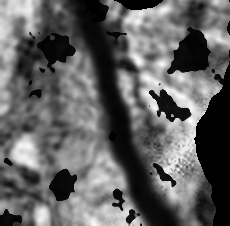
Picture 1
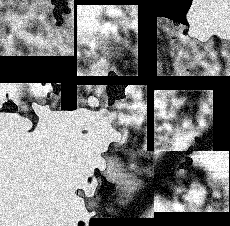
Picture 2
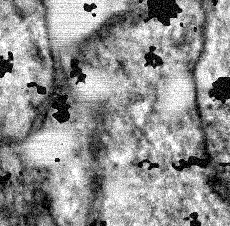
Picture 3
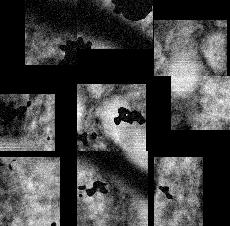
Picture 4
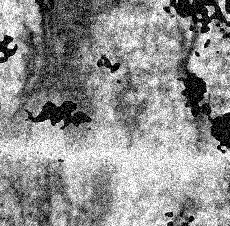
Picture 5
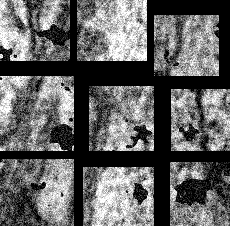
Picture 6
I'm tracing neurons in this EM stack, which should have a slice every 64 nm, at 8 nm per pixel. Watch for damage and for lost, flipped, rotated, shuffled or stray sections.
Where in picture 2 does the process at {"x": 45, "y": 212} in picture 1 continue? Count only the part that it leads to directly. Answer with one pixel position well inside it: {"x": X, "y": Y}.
{"x": 195, "y": 196}

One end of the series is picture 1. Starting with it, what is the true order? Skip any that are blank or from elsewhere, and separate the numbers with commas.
1, 4, 2, 5, 3, 6

